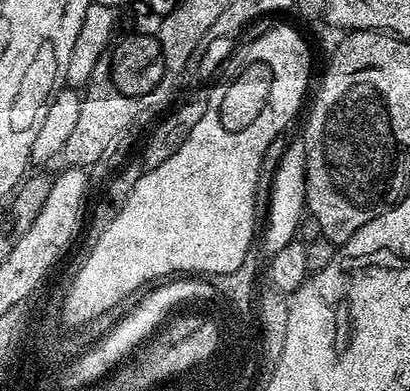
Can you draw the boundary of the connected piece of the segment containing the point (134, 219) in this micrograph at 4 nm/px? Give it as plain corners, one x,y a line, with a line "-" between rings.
294,28
289,34
289,76
277,78
275,100
269,112
259,119
256,132
249,136
226,132
217,120
215,108
209,104
199,124
191,128
191,136
183,140
172,159
143,176
140,185
127,196
122,210
111,220
98,242
88,247
89,255
78,268
65,298
64,321
69,321
73,328
84,327
93,317
108,314
113,307
129,300
125,298
131,297
140,286
148,287
166,276
181,276
186,272
193,276
236,274
238,268
246,265
245,257
253,242
253,225
259,222
259,215
255,212
255,192
267,144
282,137
285,129
292,124
293,117
301,110
301,101
308,86
309,46
301,30

